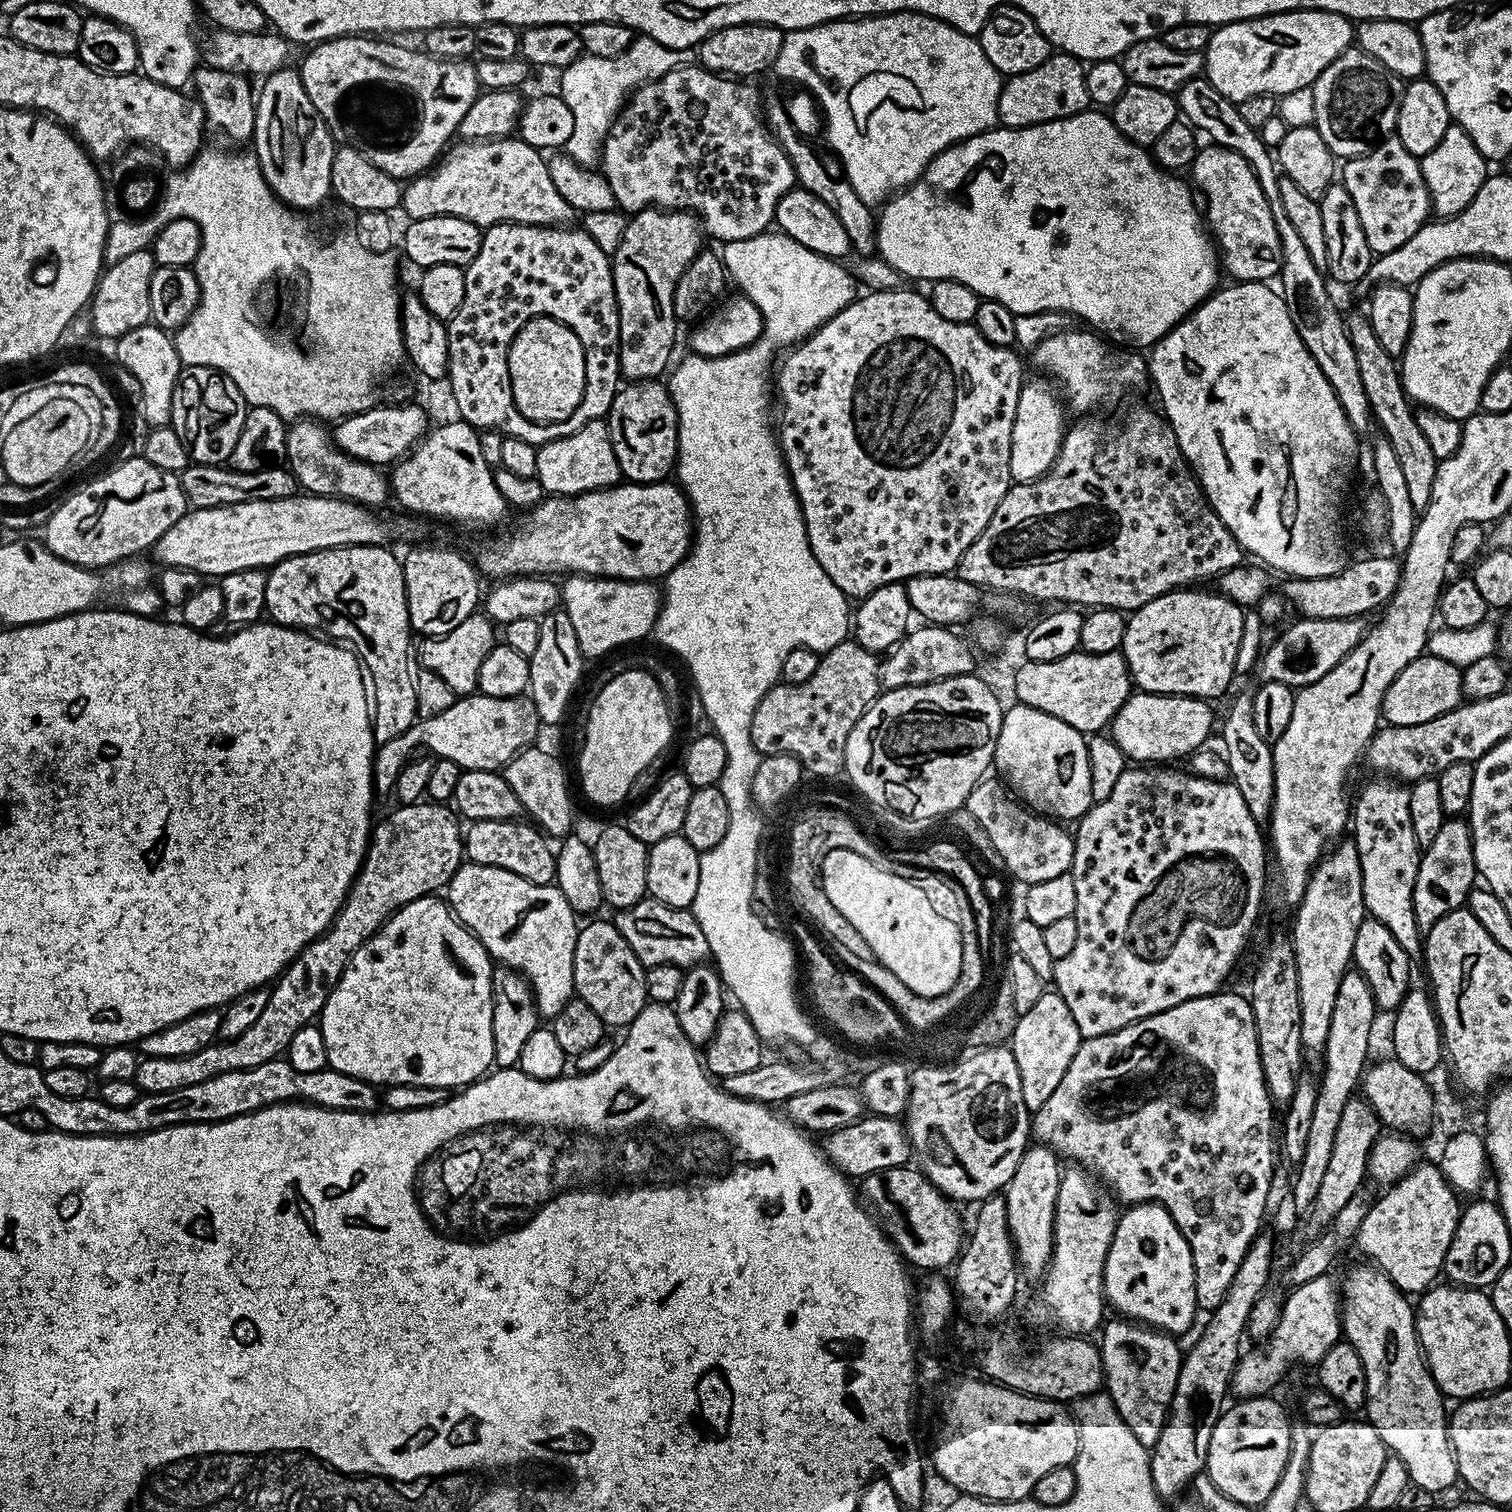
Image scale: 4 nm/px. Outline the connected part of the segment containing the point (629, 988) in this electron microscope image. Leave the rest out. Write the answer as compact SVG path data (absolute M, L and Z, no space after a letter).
M611 919L596 920L579 929L574 946L575 995L594 1009L609 1029L632 1024L634 1018L649 1003L646 990L646 969L636 957L626 938L616 929Z

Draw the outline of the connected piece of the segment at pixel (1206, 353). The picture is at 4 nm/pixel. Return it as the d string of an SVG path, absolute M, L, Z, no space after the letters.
M1258 280L1232 282L1229 285L1229 288L1221 287L1208 299L1203 300L1182 323L1171 328L1161 340L1156 341L1151 349L1150 380L1156 383L1156 392L1160 395L1159 407L1172 425L1178 438L1178 446L1195 472L1204 497L1249 557L1257 556L1261 565L1269 569L1277 568L1278 571L1285 572L1283 575L1288 578L1313 580L1338 574L1349 563L1350 555L1348 556L1347 550L1344 549L1344 536L1336 525L1336 519L1340 516L1340 496L1336 492L1342 491L1352 476L1352 467L1356 464L1358 433L1350 426L1330 382L1326 382L1326 374L1322 374L1318 362L1314 362L1310 350L1306 350L1290 318L1290 310L1283 295L1275 287Z

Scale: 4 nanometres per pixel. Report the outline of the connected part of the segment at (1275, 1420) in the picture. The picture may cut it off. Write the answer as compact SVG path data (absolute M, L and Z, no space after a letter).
M1271 1395L1241 1399L1236 1402L1240 1404L1220 1413L1214 1434L1210 1434L1206 1475L1226 1498L1239 1504L1263 1506L1270 1498L1270 1490L1278 1486L1282 1470L1286 1470L1292 1424L1283 1406L1272 1399Z

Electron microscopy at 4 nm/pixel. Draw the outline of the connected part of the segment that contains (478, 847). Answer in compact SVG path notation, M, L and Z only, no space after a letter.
M520 818L471 821L463 833L464 855L471 863L498 866L535 884L551 884L556 878L556 853L553 845L547 844L549 841L539 827L531 823L523 824L522 821Z

